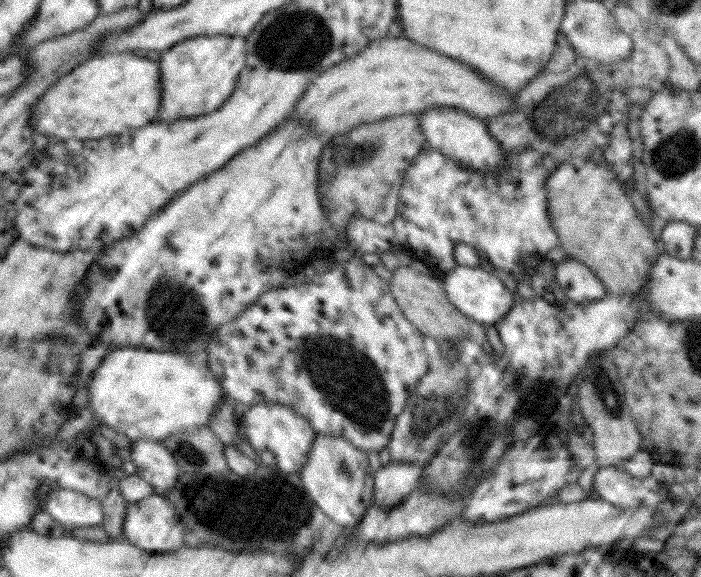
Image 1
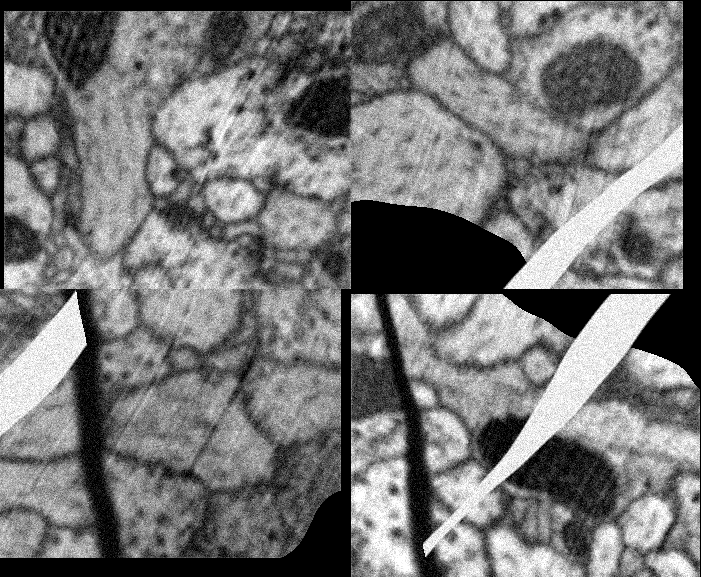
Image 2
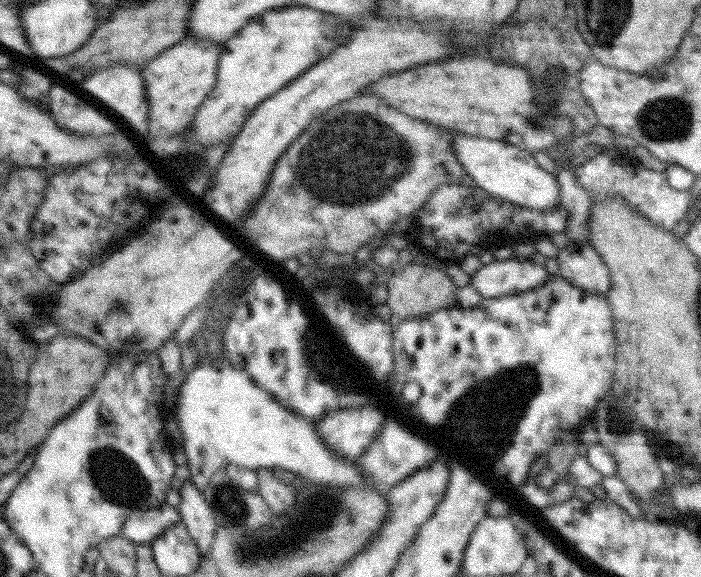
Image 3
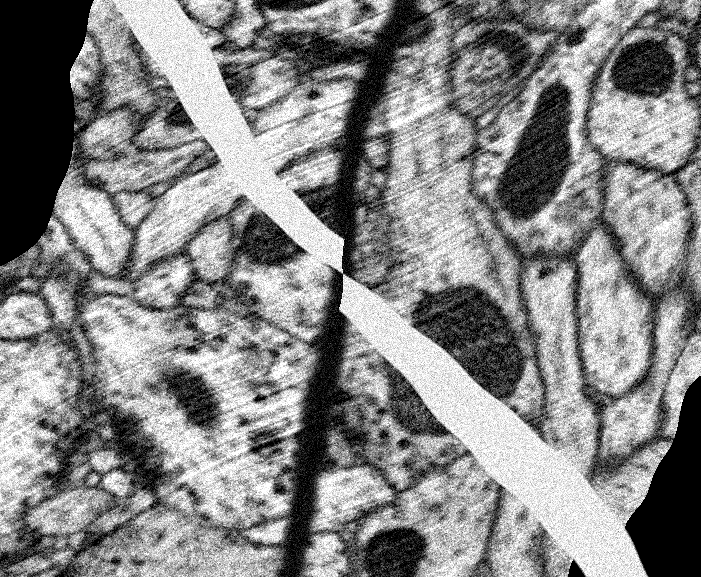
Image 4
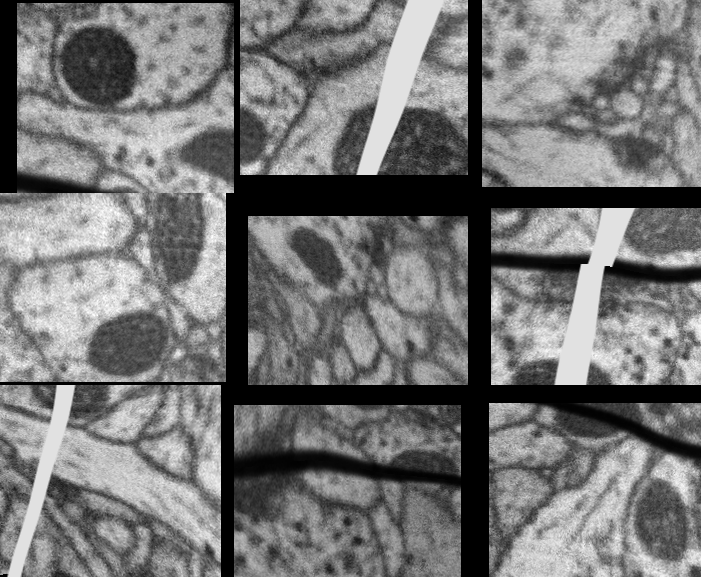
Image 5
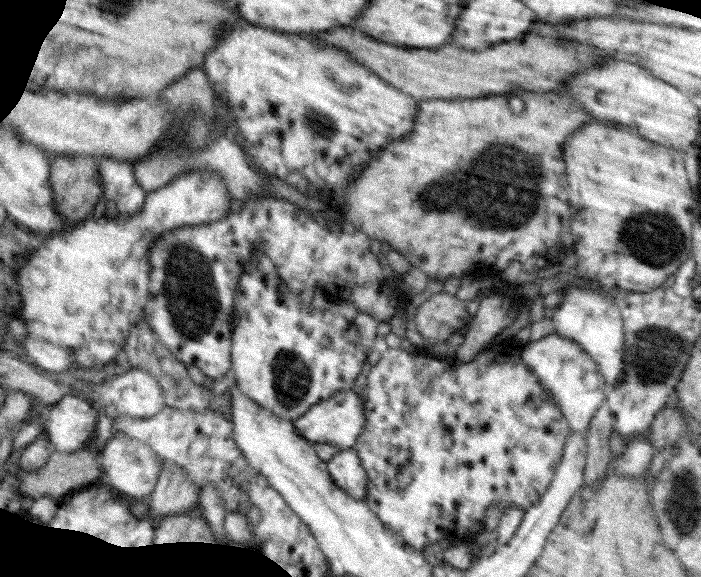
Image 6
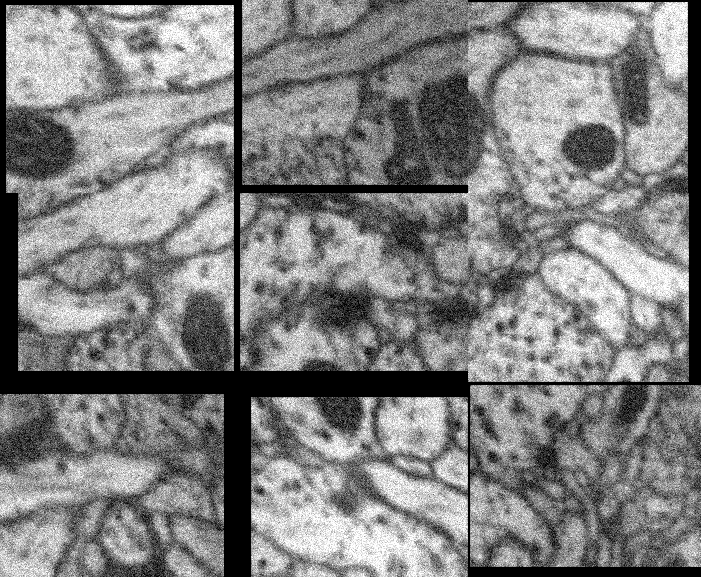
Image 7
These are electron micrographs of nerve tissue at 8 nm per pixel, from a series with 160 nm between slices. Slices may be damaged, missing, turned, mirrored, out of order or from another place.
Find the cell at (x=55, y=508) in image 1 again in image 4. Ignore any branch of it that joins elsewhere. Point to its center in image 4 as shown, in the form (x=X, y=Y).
(x=239, y=34)

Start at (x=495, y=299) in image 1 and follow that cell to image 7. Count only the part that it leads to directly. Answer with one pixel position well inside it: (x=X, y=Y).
(x=576, y=277)

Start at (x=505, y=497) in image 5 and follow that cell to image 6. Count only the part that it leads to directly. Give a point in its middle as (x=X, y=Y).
(x=78, y=185)

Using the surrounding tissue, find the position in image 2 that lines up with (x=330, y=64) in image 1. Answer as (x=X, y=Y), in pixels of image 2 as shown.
(x=596, y=181)

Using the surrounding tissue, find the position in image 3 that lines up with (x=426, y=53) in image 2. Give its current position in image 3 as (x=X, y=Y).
(x=508, y=107)

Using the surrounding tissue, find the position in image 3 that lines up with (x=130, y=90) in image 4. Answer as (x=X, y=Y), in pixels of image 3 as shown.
(x=236, y=576)

